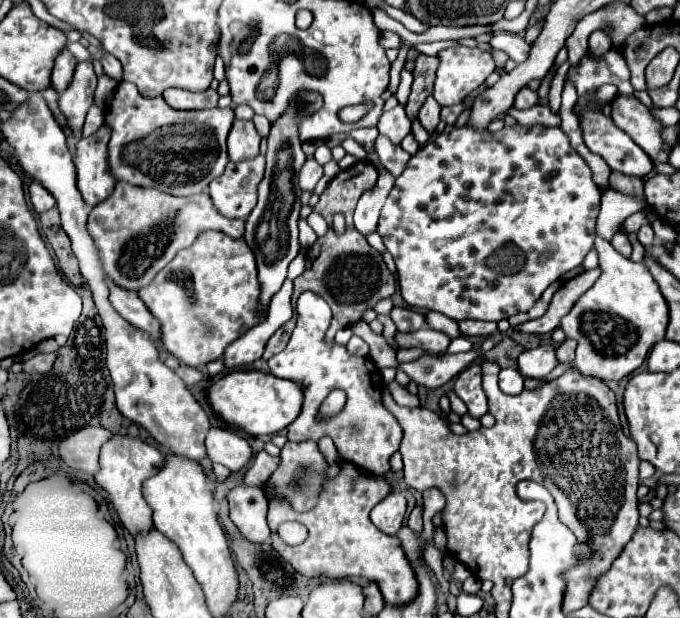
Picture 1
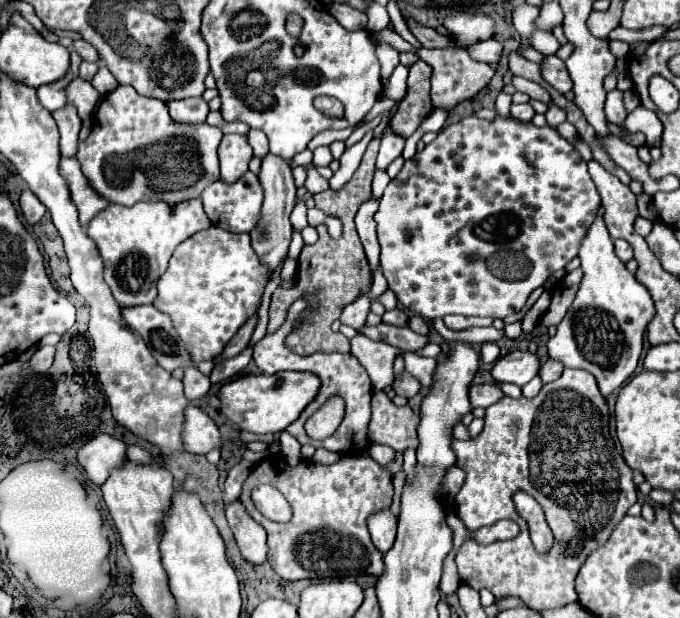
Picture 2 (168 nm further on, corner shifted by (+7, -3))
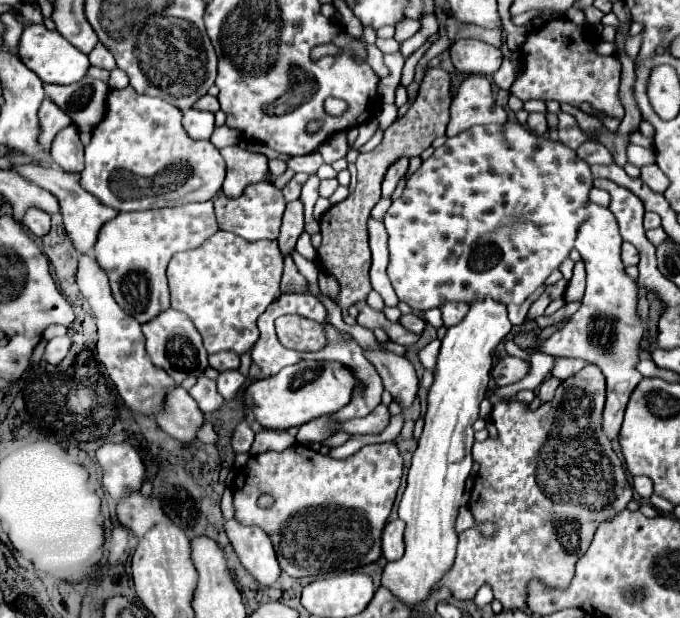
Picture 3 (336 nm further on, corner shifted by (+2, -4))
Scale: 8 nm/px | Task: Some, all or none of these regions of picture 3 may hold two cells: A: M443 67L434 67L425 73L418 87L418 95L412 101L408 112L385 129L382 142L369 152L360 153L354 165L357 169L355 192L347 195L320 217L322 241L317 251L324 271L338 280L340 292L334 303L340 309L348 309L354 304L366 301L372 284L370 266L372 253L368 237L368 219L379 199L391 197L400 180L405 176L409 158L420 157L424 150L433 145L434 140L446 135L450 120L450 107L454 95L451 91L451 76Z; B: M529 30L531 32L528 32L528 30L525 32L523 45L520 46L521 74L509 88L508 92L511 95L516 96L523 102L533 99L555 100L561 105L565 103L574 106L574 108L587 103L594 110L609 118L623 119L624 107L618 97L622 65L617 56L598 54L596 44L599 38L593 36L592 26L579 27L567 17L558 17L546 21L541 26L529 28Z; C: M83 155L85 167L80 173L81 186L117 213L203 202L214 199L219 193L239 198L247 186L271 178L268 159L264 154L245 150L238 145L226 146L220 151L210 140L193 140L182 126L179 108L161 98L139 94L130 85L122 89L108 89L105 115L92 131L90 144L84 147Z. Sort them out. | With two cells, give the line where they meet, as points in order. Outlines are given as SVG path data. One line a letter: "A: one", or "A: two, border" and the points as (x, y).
A: two, border (408, 159), (401, 157), (386, 170), (381, 182), (382, 196)
B: one
C: two, border (220, 151), (220, 156), (225, 163), (225, 177), (221, 187), (222, 192)

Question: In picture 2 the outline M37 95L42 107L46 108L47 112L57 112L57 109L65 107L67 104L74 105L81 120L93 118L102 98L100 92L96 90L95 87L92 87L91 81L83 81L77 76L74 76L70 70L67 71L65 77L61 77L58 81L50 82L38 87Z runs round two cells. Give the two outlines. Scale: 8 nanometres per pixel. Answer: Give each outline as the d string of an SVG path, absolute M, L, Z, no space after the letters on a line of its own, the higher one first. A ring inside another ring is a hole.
M67 71L65 77L61 77L58 81L50 82L37 88L38 99L43 108L47 112L57 112L57 109L67 105L66 87L75 77L72 71Z
M75 76L67 85L66 93L67 104L74 105L81 120L93 118L95 111L98 110L102 96L95 87L92 87L91 81L83 81Z

